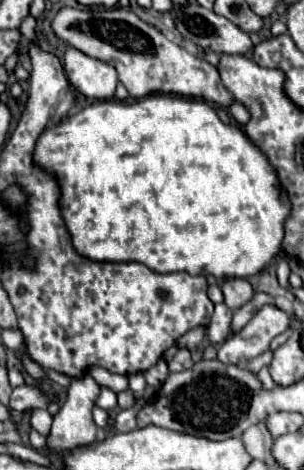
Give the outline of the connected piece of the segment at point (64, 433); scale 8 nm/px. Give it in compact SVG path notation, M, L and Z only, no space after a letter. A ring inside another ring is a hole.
M85 373L79 381L75 381L75 379L71 381L67 401L61 407L61 411L53 417L51 433L47 435L47 451L49 453L67 453L77 447L93 445L97 441L97 425L93 421L93 407L99 397L99 389L101 389L99 383L89 373Z

